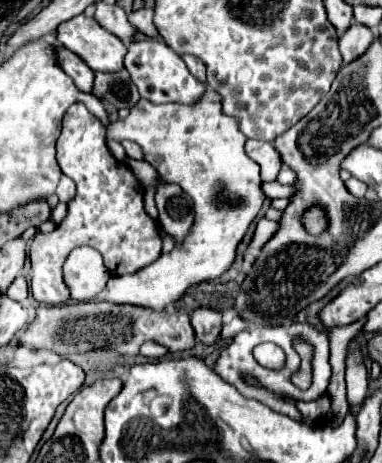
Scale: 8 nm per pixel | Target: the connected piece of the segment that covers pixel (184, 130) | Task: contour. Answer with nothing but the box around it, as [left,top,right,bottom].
[103,88,265,310]

